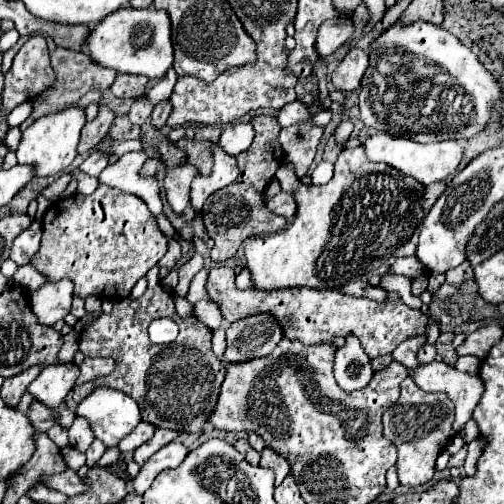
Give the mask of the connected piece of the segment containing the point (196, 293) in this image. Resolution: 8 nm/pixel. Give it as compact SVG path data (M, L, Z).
M205 269L199 271L199 273L191 279L191 283L189 283L187 301L189 301L191 305L195 305L199 299L209 299L209 295L207 295L207 291L205 291L205 279L201 279L201 273L205 273Z

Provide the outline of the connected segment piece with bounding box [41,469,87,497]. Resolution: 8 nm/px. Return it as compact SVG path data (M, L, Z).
M65 469L63 473L51 475L51 477L43 475L41 481L43 481L47 487L51 487L51 489L55 489L55 491L61 491L61 493L65 493L65 495L69 495L69 497L87 491L87 485L85 485L85 483L79 479L79 475L77 475L75 471L71 471L71 469Z

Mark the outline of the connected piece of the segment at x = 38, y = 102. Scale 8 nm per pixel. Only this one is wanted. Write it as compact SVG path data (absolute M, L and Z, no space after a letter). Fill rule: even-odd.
M45 36L47 41L49 55L51 56L51 67L57 75L57 81L51 89L47 89L45 93L41 93L39 97L31 99L33 103L33 113L29 119L39 119L43 115L49 115L49 113L55 113L55 111L61 111L63 107L75 103L79 97L83 97L87 91L105 91L113 85L115 77L117 77L117 71L111 71L107 67L101 67L101 65L95 65L87 55L83 55L81 51L71 51L71 49L63 49L59 45L55 45L55 42L51 37Z

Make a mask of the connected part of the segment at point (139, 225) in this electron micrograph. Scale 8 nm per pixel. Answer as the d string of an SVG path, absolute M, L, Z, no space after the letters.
M99 185L93 195L73 195L67 199L59 199L51 203L49 211L43 217L43 237L39 251L31 257L31 265L47 277L47 281L59 281L63 277L75 283L75 295L87 299L95 295L99 299L121 301L129 297L133 285L147 275L147 271L157 265L157 261L167 253L167 237L159 231L155 217L147 209L145 201L123 193L121 189L113 189L107 185Z

